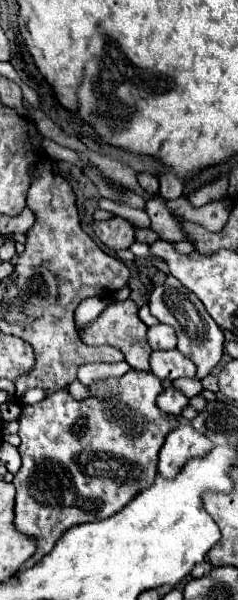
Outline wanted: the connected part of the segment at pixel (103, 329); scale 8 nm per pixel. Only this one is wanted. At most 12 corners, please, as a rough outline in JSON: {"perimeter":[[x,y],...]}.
{"perimeter":[[131,299],[111,301],[81,333],[149,371],[147,325]]}

